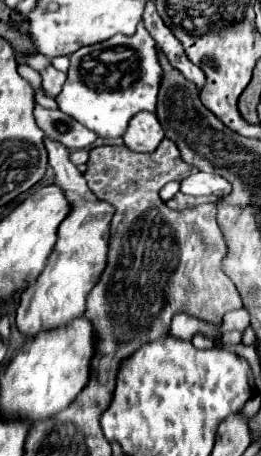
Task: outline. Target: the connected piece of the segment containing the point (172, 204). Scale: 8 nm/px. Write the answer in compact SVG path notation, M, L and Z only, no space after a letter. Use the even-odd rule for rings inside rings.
M177 193L173 199L167 201L167 207L181 211L181 209L195 207L195 205L201 205L201 203L217 203L217 197L189 197L189 195Z

